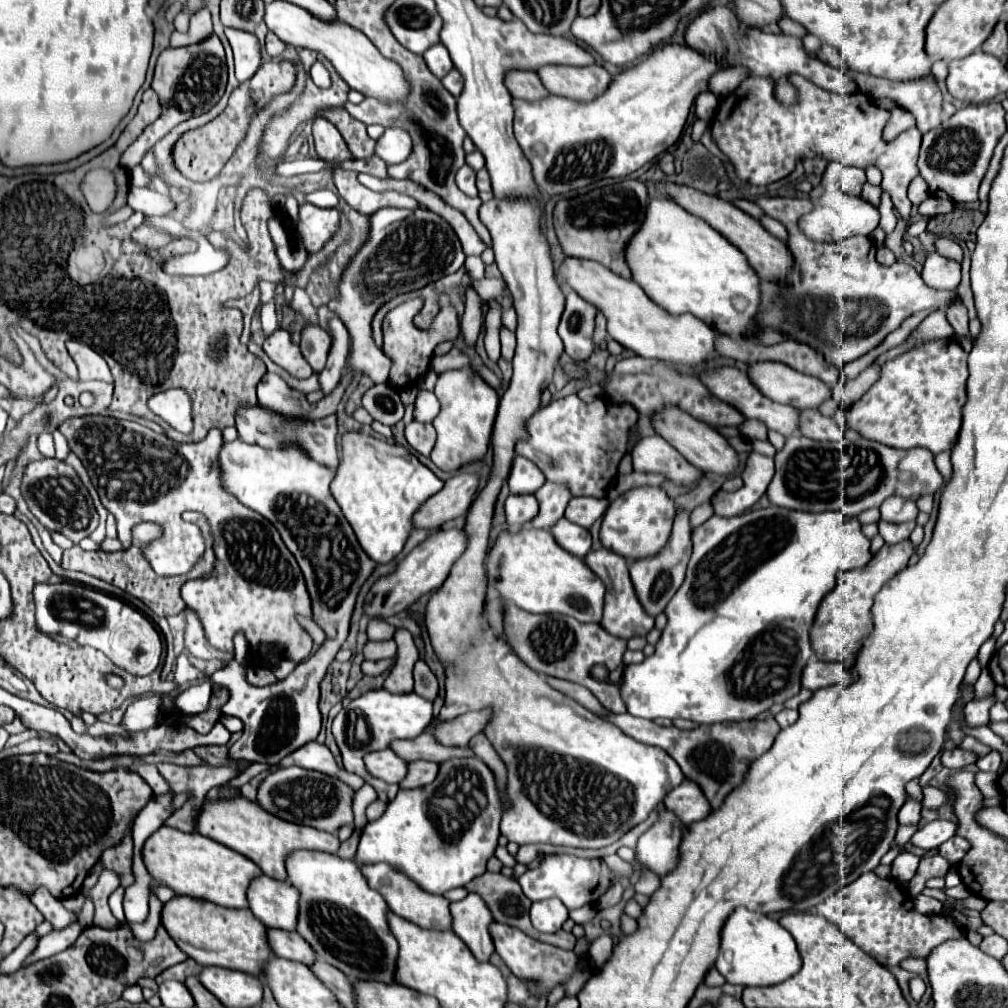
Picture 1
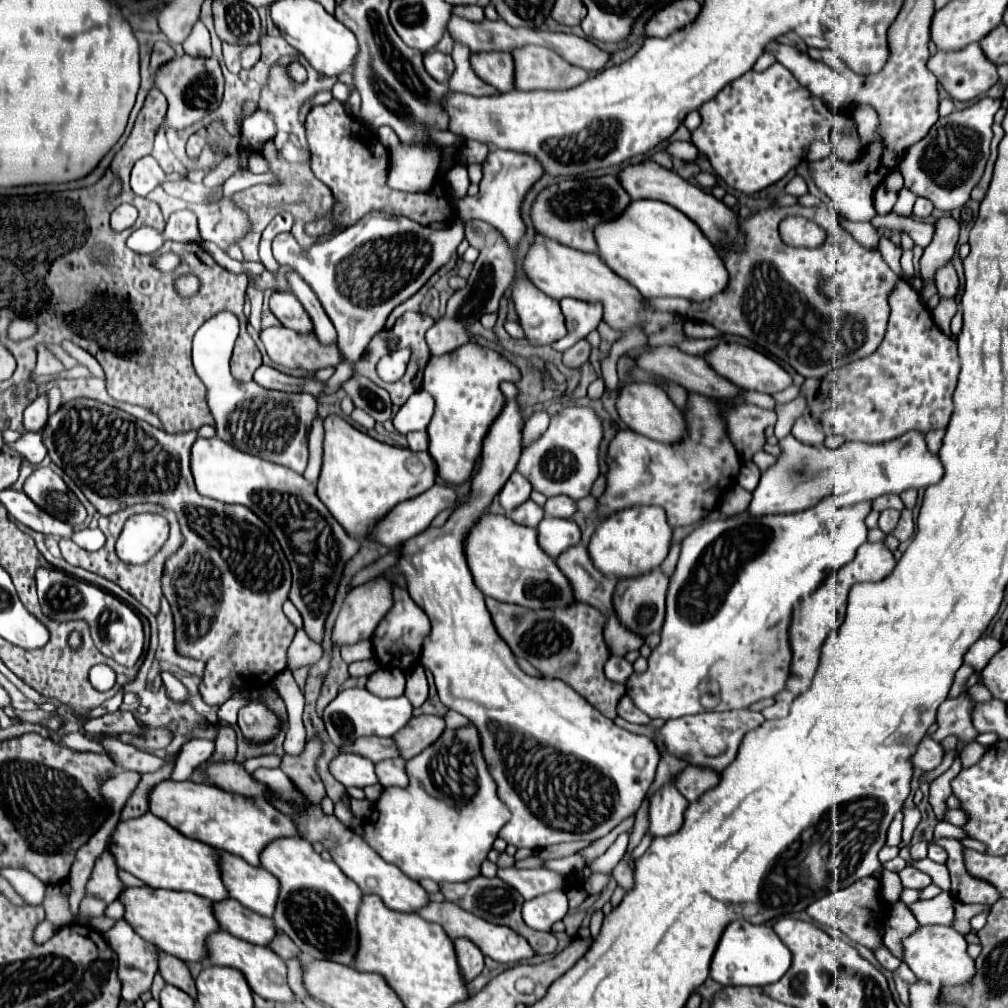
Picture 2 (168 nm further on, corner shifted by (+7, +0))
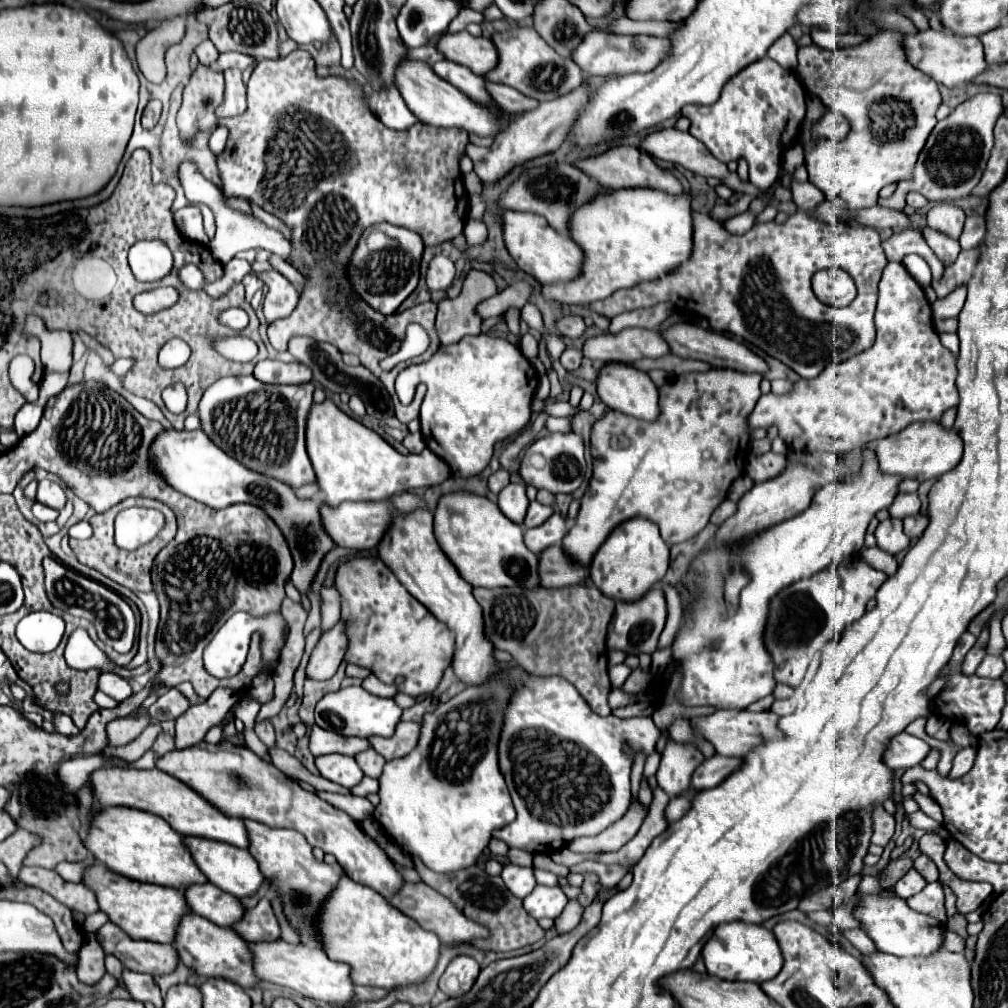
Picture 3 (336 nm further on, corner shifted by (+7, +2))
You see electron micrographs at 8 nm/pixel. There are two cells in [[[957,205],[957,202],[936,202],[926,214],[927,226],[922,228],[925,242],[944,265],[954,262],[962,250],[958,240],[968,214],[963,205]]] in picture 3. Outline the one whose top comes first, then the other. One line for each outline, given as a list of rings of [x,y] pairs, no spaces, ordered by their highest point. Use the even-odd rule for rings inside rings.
[[[936,202],[933,204],[926,214],[927,226],[937,229],[941,233],[946,233],[952,239],[959,240],[968,214],[963,211],[963,205],[959,207],[957,205],[959,205],[957,202]]]
[[[923,227],[922,235],[927,245],[944,265],[954,262],[962,250],[958,239],[952,239],[946,233],[941,233],[932,227]]]

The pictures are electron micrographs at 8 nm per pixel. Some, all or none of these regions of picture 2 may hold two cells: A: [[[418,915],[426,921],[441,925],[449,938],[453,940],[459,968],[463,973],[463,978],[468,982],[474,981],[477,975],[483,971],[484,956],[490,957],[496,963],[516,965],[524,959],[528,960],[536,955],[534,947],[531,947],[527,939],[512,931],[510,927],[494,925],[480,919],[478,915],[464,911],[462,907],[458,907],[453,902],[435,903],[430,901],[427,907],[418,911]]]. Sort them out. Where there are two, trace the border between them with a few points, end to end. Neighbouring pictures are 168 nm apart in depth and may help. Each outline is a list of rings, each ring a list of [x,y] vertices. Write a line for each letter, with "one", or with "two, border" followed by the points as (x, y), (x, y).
A: two, border (454, 940), (457, 936), (465, 936), (480, 950), (483, 956)

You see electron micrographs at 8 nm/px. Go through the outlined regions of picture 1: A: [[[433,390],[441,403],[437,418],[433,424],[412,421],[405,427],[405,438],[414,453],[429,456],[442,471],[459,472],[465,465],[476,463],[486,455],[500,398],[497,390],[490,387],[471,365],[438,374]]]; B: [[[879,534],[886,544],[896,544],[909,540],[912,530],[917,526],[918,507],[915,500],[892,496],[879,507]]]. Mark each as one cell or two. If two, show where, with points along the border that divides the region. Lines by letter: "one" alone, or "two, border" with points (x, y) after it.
A: two, border (433, 424), (436, 439), (429, 455)
B: two, border (881, 520), (896, 523), (914, 520)

